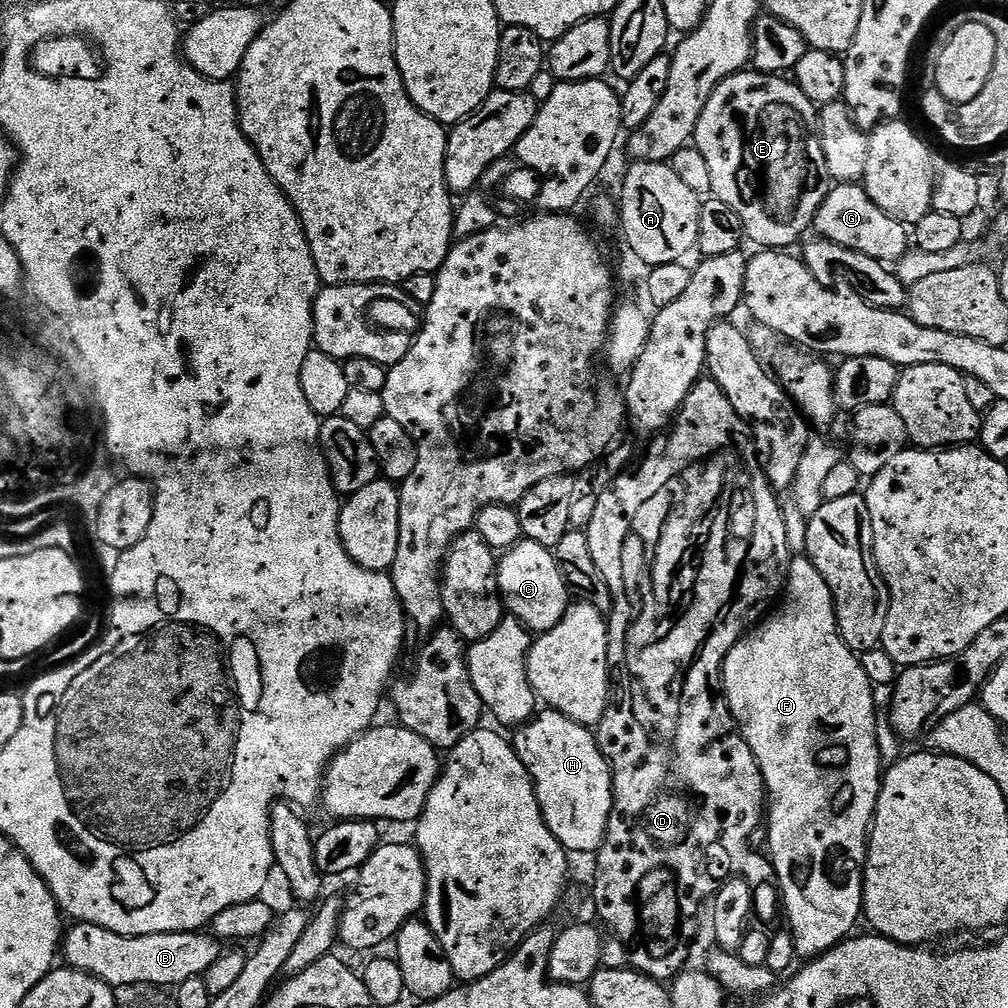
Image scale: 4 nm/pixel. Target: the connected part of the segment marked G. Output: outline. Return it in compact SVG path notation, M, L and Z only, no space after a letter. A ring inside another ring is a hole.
M836 184L829 187L828 197L822 202L814 221L814 232L819 239L830 244L854 250L858 254L866 254L881 262L898 262L910 251L910 232L890 214L878 210L859 184Z

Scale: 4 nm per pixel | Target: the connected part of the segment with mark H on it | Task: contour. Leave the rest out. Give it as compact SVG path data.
M544 710L515 736L516 753L532 778L540 812L554 838L572 854L599 852L612 813L612 769L600 753L595 735L560 712Z

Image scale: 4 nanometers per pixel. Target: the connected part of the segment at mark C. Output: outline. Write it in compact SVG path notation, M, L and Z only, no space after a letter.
M521 539L519 544L503 553L498 560L496 577L505 609L533 634L554 630L569 610L568 581L560 572L553 549L544 548L538 542Z

